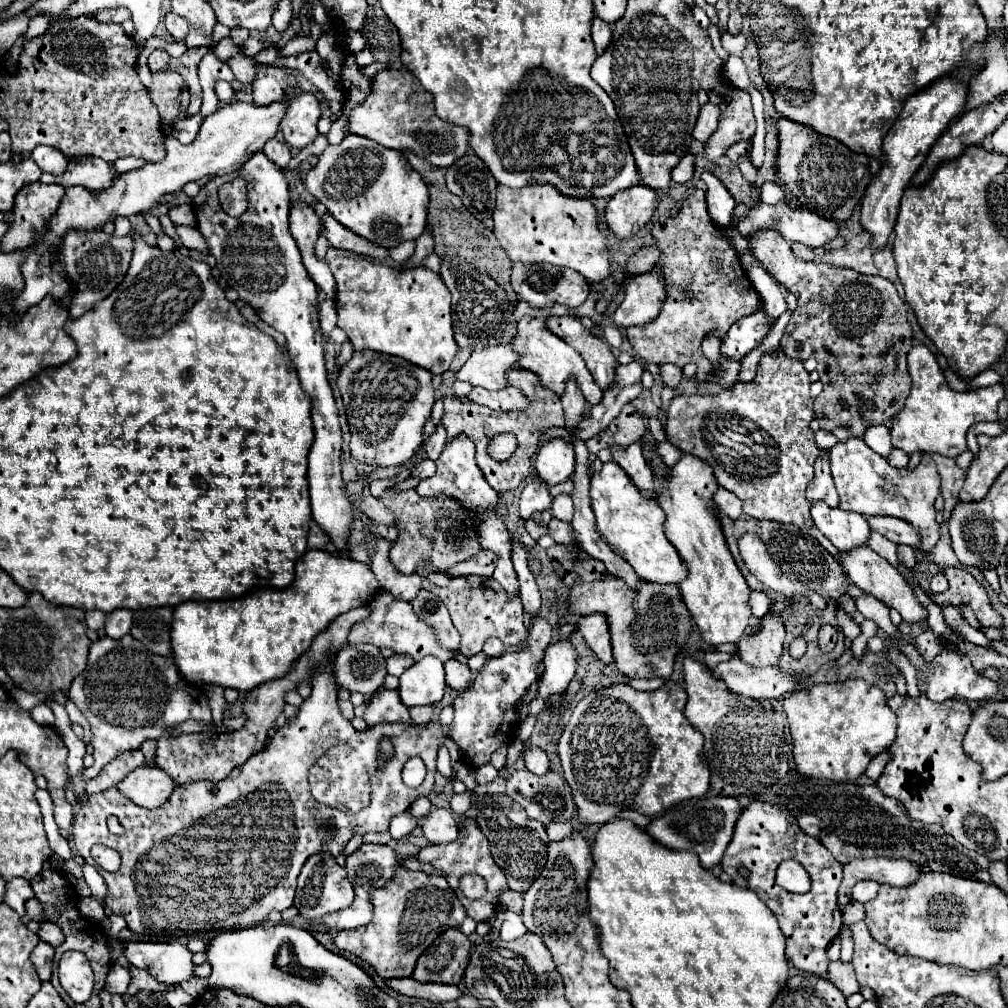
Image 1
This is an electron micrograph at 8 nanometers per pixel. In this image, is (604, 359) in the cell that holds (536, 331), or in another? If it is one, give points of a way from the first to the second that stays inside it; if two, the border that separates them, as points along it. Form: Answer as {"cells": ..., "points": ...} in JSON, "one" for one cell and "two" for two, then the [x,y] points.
{"cells":"two","points":[[546,319],[545,327],[552,331],[553,335],[563,339],[565,343],[571,345],[575,351],[581,354],[595,383],[604,390]]}

